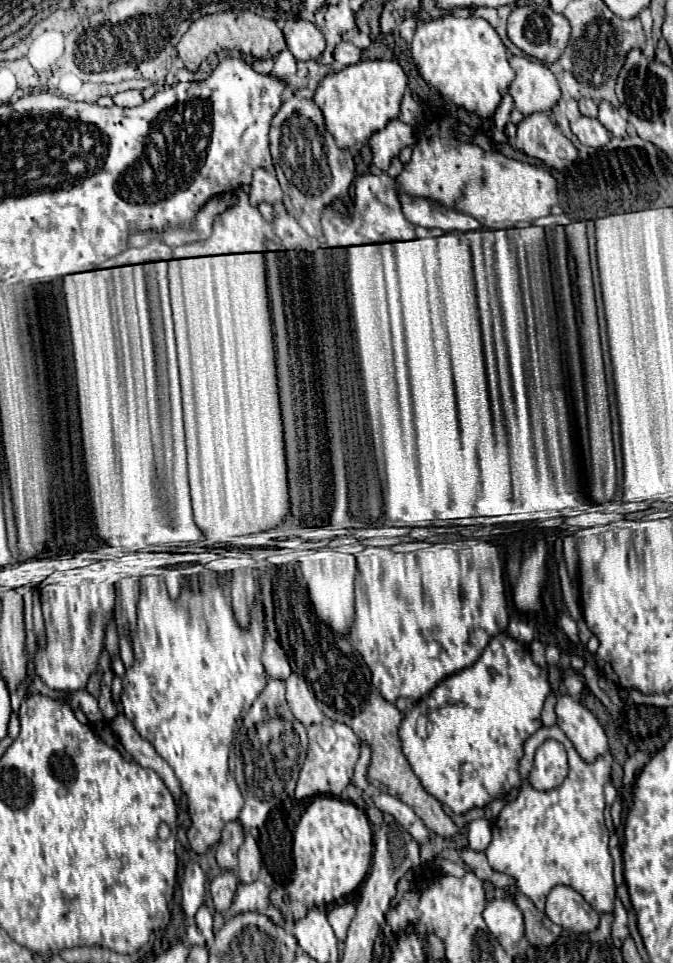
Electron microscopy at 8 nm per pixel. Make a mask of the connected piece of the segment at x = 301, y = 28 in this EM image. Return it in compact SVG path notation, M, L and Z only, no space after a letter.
M307 20L285 22L283 34L295 60L317 60L325 50L325 38L321 30Z

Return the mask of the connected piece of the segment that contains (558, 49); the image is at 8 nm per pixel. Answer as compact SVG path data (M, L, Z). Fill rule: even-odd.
M535 4L517 6L515 10L511 10L507 20L507 36L525 54L551 64L559 60L561 52L565 50L565 44L569 42L569 20L565 20L563 14L553 12L549 6L535 6Z

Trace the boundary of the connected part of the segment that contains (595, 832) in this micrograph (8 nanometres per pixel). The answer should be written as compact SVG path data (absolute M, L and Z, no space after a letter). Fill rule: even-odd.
M543 726L525 742L525 754L519 762L523 784L517 802L511 802L501 810L497 822L492 825L492 840L485 854L491 868L511 876L517 890L521 890L541 912L553 882L575 888L599 914L613 912L613 858L609 854L609 830L603 818L603 786L609 782L611 762L613 758L609 752L599 756L593 764L583 762L559 726ZM547 738L563 744L569 758L569 774L561 786L541 792L529 784L529 772L535 750Z

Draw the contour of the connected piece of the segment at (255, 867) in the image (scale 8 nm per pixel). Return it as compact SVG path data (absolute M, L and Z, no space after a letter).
M245 834L245 842L239 848L239 880L255 882L261 868L261 852L253 834Z

